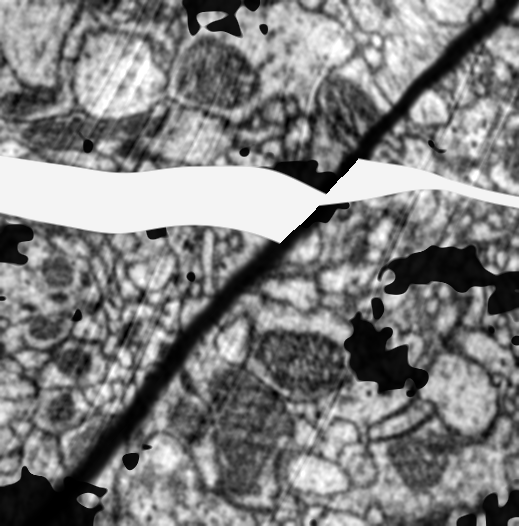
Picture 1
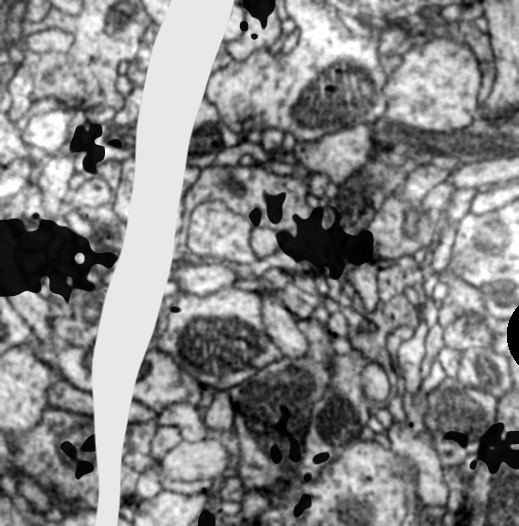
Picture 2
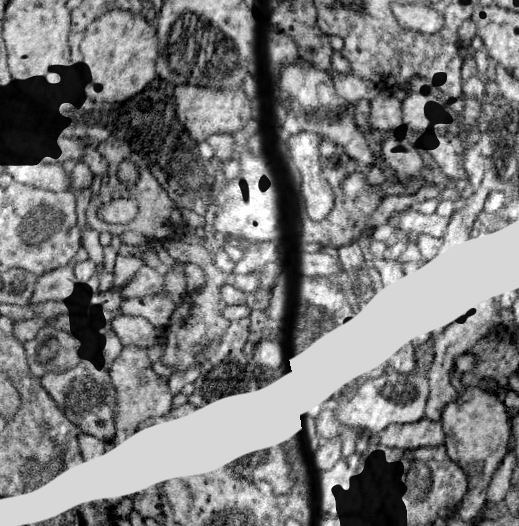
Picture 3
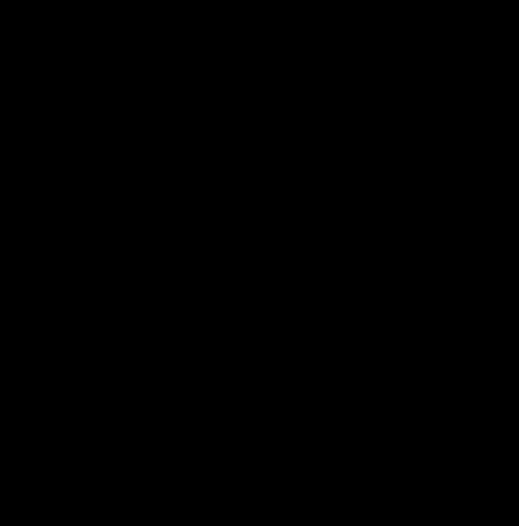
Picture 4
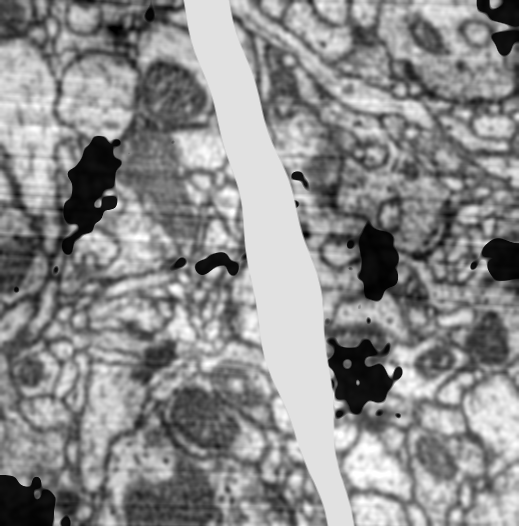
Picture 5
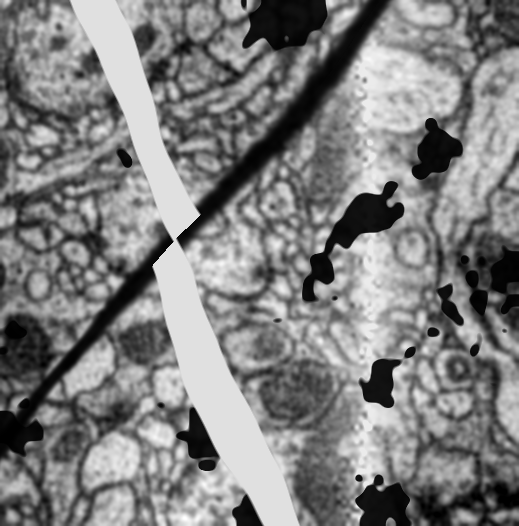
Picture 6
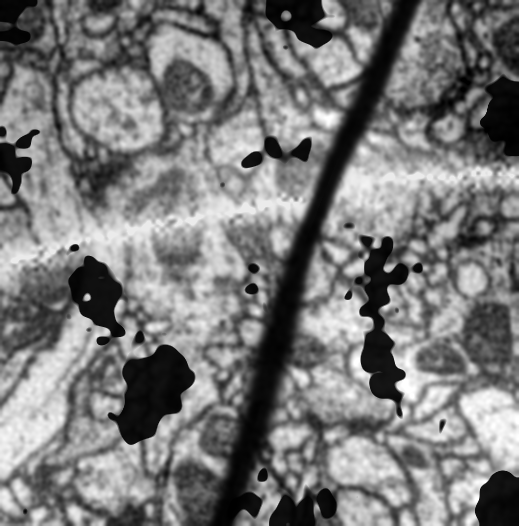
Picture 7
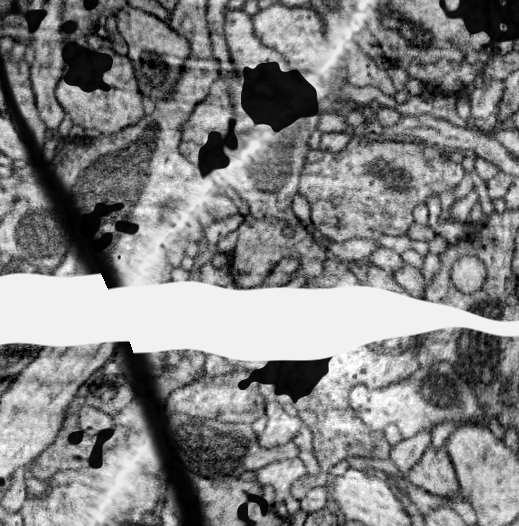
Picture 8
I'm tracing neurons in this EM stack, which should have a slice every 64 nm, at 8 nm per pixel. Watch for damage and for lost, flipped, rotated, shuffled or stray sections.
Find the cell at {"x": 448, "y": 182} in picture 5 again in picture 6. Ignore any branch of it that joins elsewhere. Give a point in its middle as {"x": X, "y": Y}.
{"x": 85, "y": 205}

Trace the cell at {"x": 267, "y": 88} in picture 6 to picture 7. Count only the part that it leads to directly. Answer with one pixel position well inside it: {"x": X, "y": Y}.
{"x": 325, "y": 118}

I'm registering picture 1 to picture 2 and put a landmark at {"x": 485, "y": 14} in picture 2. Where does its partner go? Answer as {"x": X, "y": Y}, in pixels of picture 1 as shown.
{"x": 73, "y": 10}

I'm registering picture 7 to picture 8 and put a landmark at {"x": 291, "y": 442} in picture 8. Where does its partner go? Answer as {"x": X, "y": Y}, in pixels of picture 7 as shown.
{"x": 285, "y": 403}

